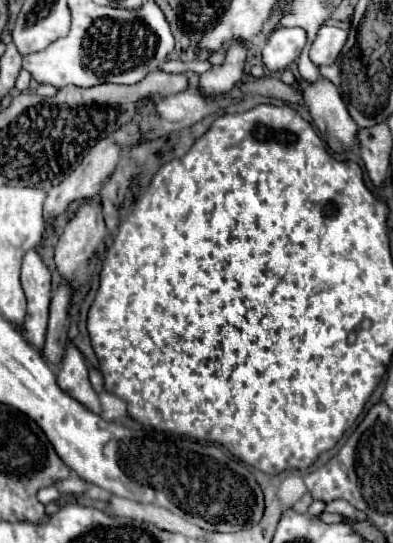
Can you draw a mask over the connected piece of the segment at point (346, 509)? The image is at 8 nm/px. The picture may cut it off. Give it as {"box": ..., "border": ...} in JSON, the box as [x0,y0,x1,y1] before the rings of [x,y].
{"box":[326,499,366,519],"border":[[[342,499],[328,503],[328,505],[326,505],[326,511],[328,511],[328,513],[340,513],[340,515],[346,515],[346,517],[356,517],[356,519],[366,519],[364,513],[356,511],[348,501],[342,501]]]}

